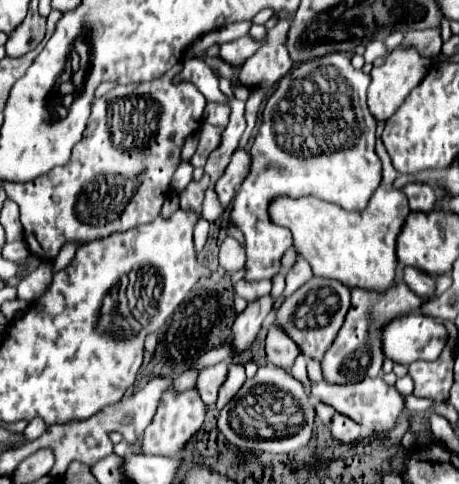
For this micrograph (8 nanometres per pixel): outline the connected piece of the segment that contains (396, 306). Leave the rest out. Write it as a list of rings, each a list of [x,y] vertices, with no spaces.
[[[397,280],[397,284],[385,292],[365,292],[361,288],[351,290],[351,308],[345,316],[345,322],[341,326],[341,332],[337,334],[337,340],[331,344],[329,352],[325,352],[321,360],[323,368],[323,380],[329,384],[353,384],[361,382],[363,378],[375,378],[381,372],[383,364],[383,352],[381,352],[381,328],[393,320],[395,316],[409,314],[417,310],[425,300],[415,296],[403,280]]]

